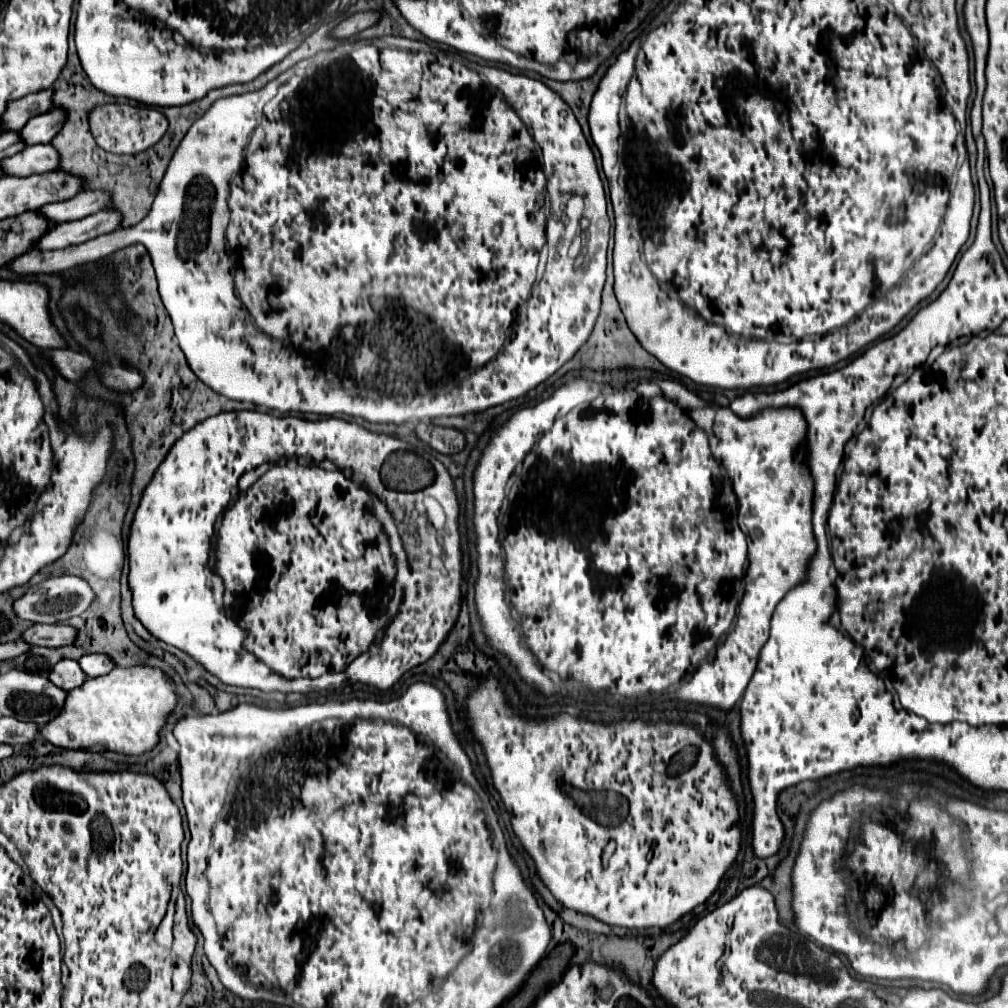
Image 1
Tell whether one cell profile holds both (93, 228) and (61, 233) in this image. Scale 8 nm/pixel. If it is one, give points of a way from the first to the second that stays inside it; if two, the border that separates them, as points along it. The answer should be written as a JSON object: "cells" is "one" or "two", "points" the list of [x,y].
{"cells":"one","points":[[77,229]]}

